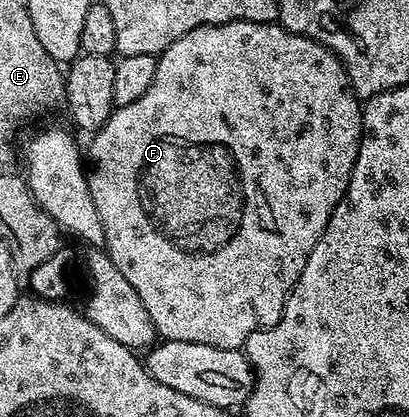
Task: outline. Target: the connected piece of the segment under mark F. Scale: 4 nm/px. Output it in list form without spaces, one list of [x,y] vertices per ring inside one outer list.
[[[234,20],[197,26],[189,30],[189,34],[181,34],[173,46],[159,53],[153,86],[149,86],[137,102],[115,108],[99,131],[90,137],[91,145],[85,148],[89,194],[93,194],[93,206],[97,206],[97,214],[101,214],[106,254],[113,266],[125,274],[129,286],[137,290],[141,302],[145,302],[145,310],[149,310],[149,318],[153,318],[156,333],[163,340],[242,349],[249,334],[274,326],[281,318],[285,302],[297,278],[301,278],[301,270],[305,270],[305,262],[309,262],[309,254],[313,254],[313,246],[317,246],[337,202],[341,202],[347,193],[363,133],[361,100],[351,89],[347,71],[339,57],[325,45],[290,32],[278,22],[258,24]]]

